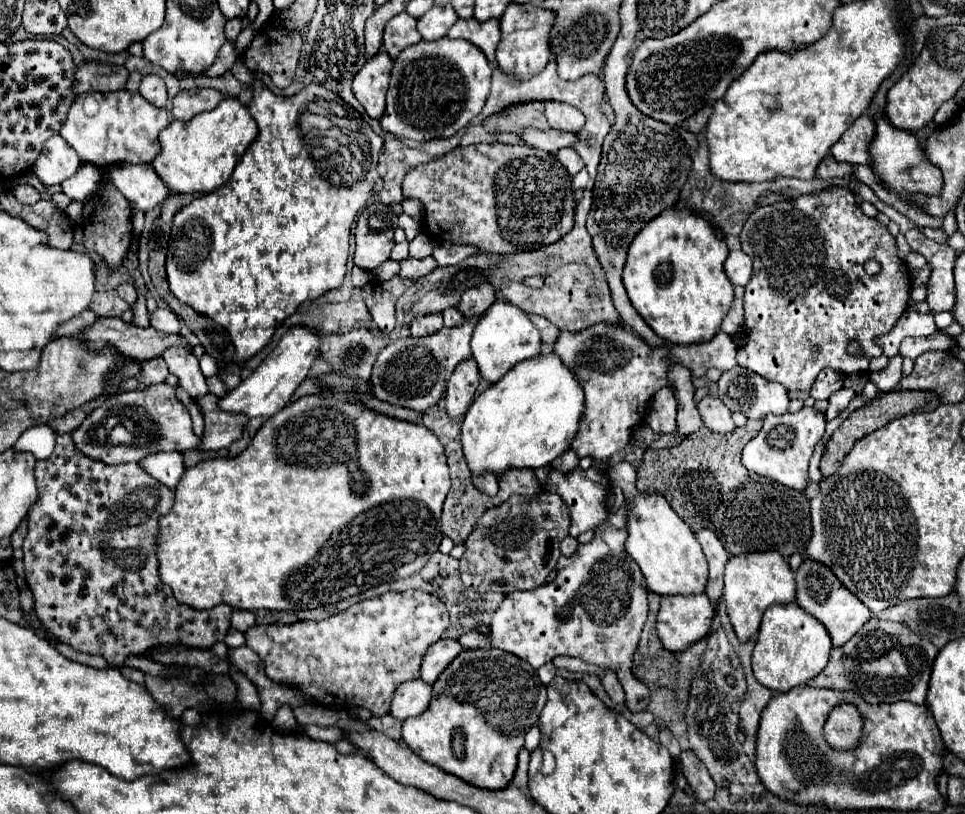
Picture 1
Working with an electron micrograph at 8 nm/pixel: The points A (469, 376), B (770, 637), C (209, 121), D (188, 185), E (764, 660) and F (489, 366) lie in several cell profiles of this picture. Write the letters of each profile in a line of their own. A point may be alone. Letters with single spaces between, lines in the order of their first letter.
A
B E
C D
F

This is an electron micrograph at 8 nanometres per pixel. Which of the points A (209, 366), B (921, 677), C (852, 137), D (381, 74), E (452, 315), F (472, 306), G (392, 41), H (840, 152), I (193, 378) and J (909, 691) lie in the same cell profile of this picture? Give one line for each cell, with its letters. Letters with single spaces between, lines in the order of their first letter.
A
B J
C H
D
E
F
G
I

